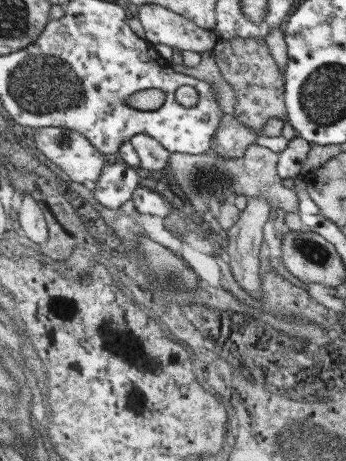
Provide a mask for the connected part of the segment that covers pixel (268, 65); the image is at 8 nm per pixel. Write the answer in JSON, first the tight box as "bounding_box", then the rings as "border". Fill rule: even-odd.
{"bounding_box":[211,37,288,133],"border":[[[264,37],[219,38],[211,52],[221,75],[232,86],[236,95],[233,114],[235,119],[256,133],[264,131],[266,123],[271,118],[279,118],[284,123],[288,122],[283,95],[285,77],[270,55],[268,47]]]}

